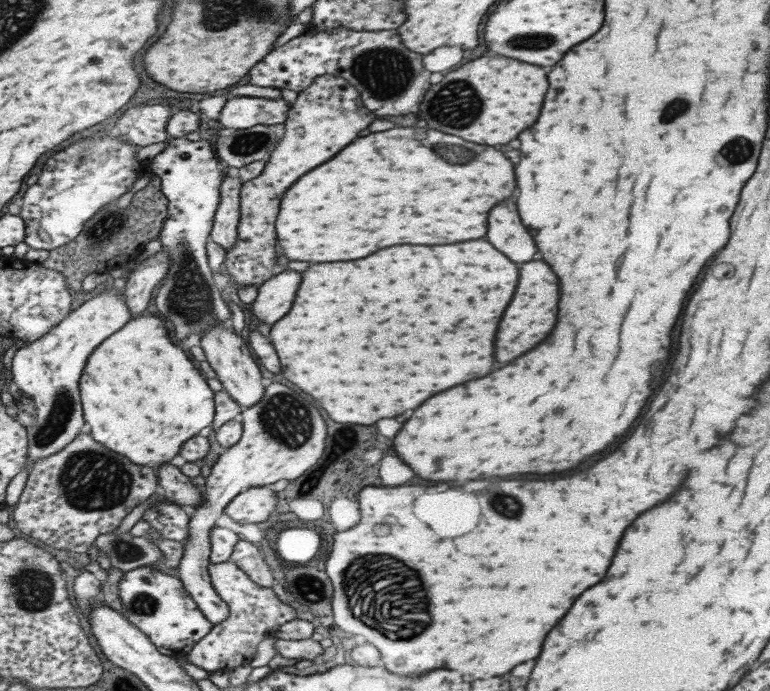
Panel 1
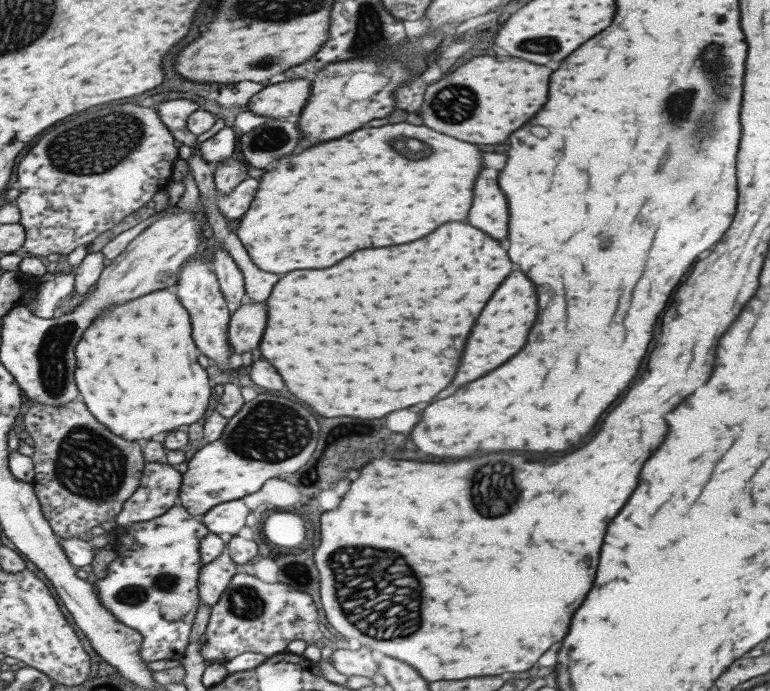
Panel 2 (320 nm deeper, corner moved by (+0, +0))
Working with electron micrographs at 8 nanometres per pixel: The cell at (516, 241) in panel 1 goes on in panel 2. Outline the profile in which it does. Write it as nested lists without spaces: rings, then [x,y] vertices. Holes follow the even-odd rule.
[[[481,168],[475,184],[473,184],[473,202],[467,214],[467,222],[479,230],[483,230],[485,234],[489,234],[495,240],[501,240],[507,236],[507,204],[503,194],[497,188],[497,170],[493,168]]]

